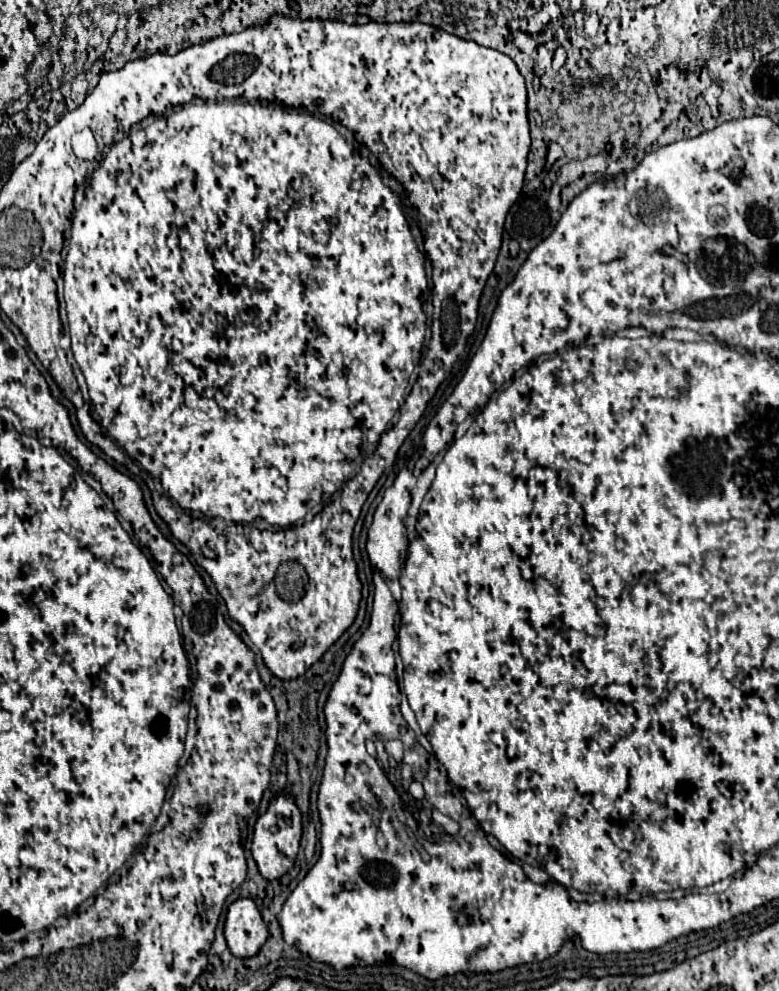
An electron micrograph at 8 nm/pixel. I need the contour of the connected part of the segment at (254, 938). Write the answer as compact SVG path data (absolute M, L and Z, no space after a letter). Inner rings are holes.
M252 898L236 900L226 914L224 936L234 956L254 956L268 938L268 928Z

